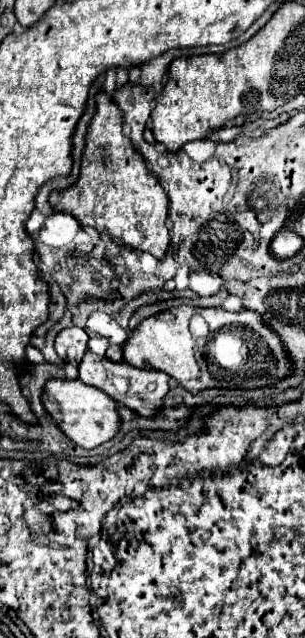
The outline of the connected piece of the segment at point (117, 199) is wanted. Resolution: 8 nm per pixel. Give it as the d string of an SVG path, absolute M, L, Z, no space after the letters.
M105 92L97 94L97 114L85 136L87 148L83 152L79 180L63 192L53 192L49 204L55 212L69 212L83 226L91 226L123 246L149 252L157 260L163 260L171 244L167 228L167 194L159 178L149 172L141 154L123 134L121 114L119 106L115 106Z

